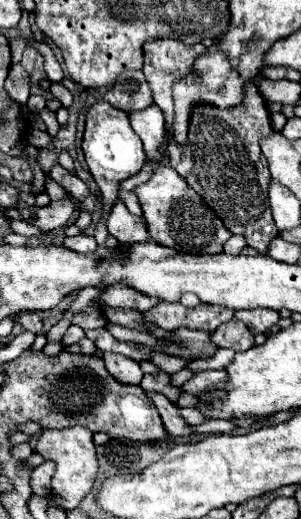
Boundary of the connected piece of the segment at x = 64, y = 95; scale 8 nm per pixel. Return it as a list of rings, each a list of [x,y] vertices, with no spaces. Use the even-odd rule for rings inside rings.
[[[52,84],[50,92],[52,92],[52,96],[56,96],[56,98],[62,102],[62,106],[64,106],[64,108],[70,108],[70,106],[72,106],[74,96],[72,96],[72,94],[62,86],[62,84]]]

